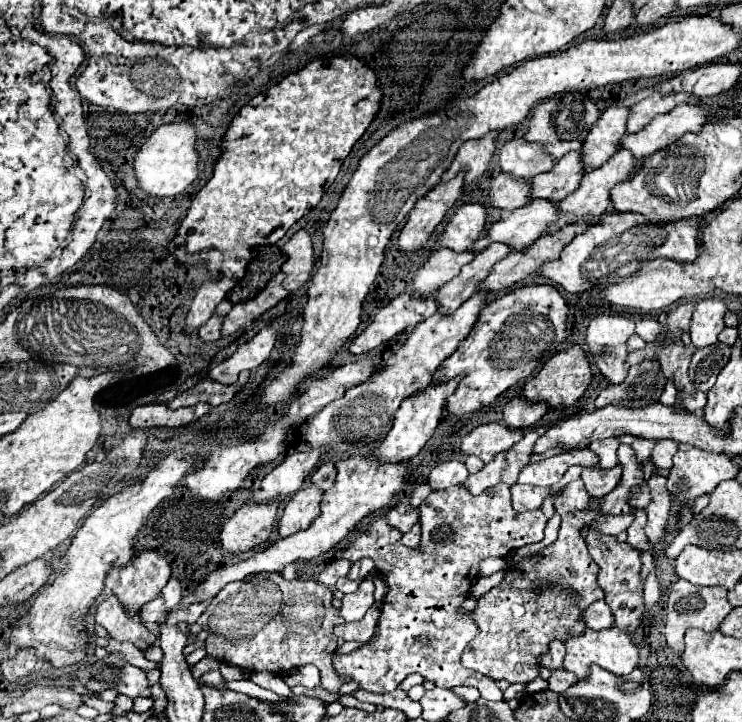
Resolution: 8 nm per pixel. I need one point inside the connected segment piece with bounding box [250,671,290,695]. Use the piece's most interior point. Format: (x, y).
(269, 681)

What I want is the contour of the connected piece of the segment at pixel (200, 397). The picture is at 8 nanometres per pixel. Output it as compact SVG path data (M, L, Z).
M244 371L234 385L222 385L222 383L212 381L212 379L204 379L204 381L200 381L198 385L194 385L192 389L184 391L182 395L178 395L178 397L176 397L174 401L170 401L168 405L170 405L172 409L196 405L196 403L200 403L200 401L210 403L210 405L222 405L222 403L228 403L228 401L242 389L242 385L244 385L246 381L248 381L248 371Z

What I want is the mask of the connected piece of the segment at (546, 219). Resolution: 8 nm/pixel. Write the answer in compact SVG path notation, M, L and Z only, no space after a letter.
M534 199L528 205L512 211L504 219L492 223L488 233L474 243L470 251L480 253L490 243L506 243L512 251L526 251L538 237L546 233L550 221L558 217L558 207L546 199Z

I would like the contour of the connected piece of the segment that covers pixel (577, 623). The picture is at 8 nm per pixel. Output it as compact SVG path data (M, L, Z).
M620 445L618 459L624 465L622 481L614 491L602 497L598 507L590 507L592 497L588 495L582 479L568 483L554 501L556 513L560 515L558 539L538 553L510 565L500 585L478 597L474 623L478 625L480 633L466 645L466 651L462 651L460 661L464 667L494 681L504 679L508 683L530 683L540 675L538 657L548 651L552 639L564 641L586 631L586 625L582 623L582 611L584 607L590 607L590 603L604 599L604 591L596 581L598 565L588 555L582 529L588 529L598 515L630 513L630 487L644 481L642 463L636 461L630 445Z

